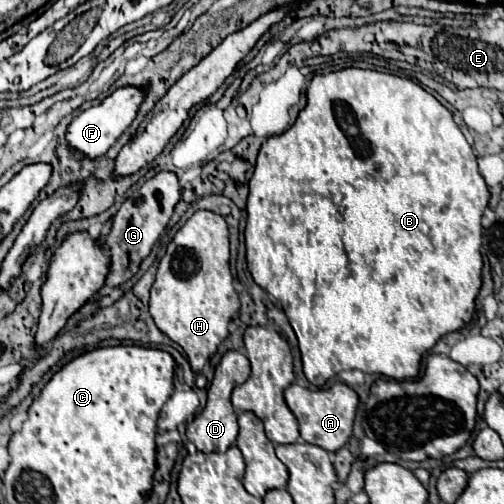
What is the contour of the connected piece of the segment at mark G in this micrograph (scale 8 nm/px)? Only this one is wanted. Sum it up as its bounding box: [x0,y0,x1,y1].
[104,173,180,287]

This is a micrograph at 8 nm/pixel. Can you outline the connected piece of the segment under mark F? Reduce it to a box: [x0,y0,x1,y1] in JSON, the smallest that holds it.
[66,87,144,159]

